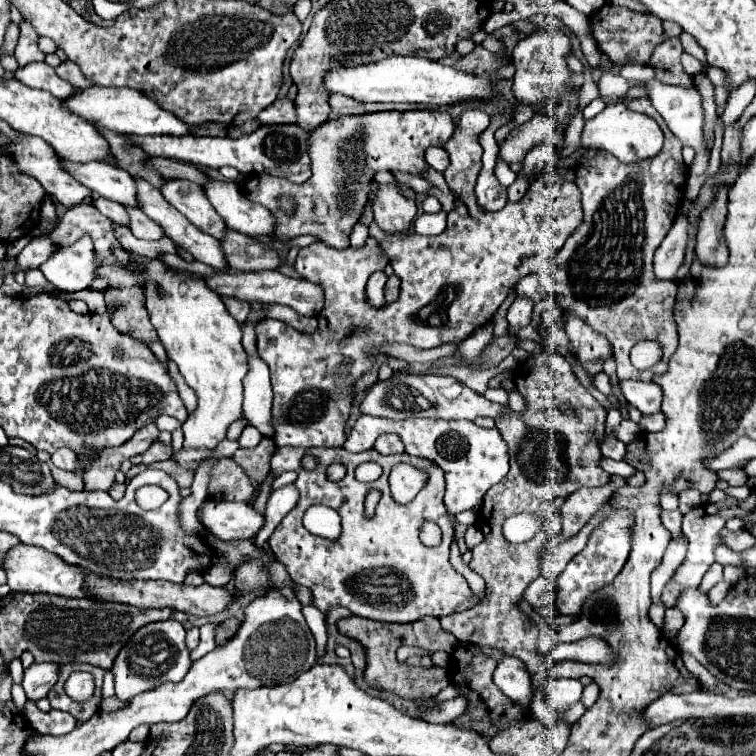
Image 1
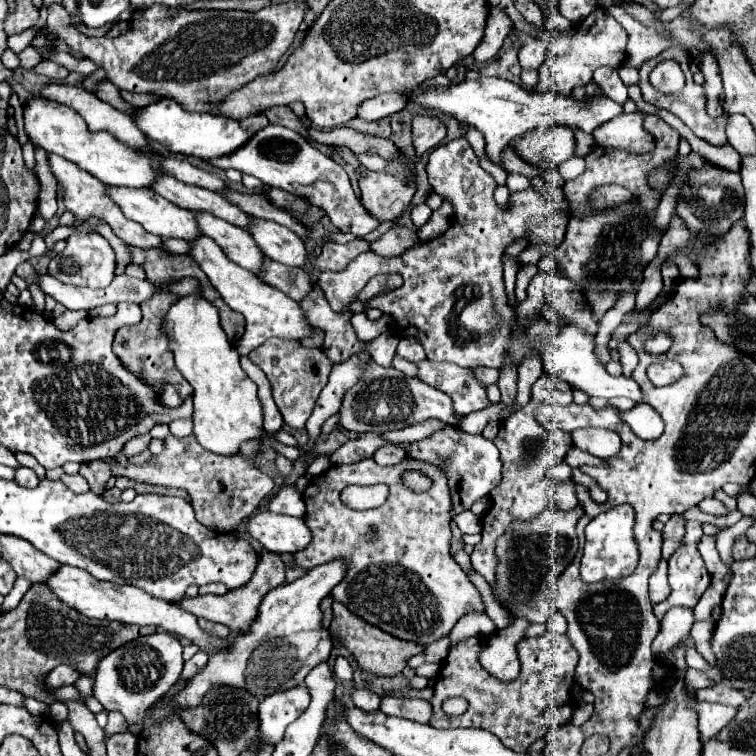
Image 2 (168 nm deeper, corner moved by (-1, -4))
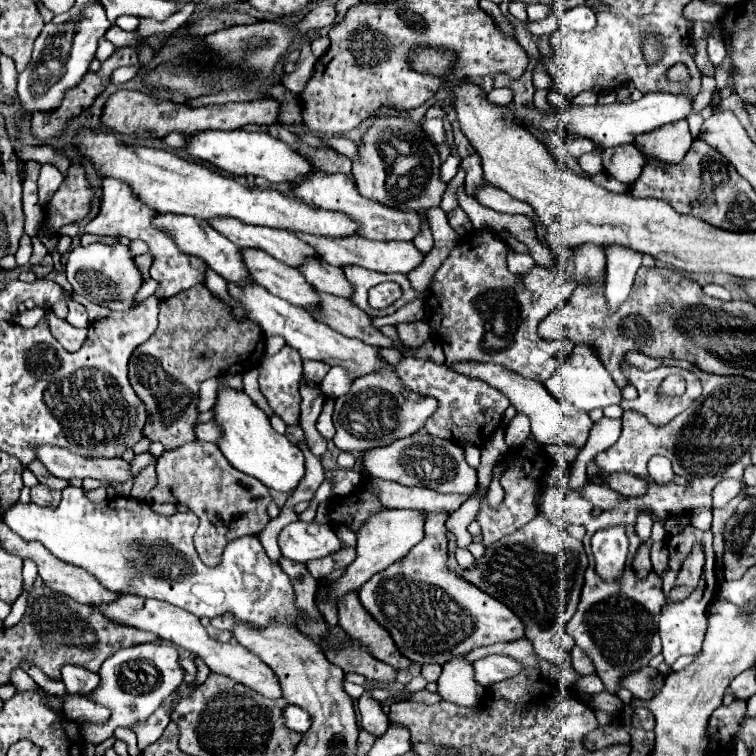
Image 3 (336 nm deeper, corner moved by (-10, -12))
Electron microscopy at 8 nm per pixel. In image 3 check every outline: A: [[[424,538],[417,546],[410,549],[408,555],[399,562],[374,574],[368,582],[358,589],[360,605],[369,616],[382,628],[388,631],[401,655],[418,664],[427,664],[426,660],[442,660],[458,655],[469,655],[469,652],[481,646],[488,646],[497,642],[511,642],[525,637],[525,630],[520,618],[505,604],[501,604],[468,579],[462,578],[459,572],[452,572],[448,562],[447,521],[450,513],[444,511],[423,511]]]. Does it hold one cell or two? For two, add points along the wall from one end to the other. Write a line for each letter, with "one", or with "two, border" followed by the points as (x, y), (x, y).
A: one

